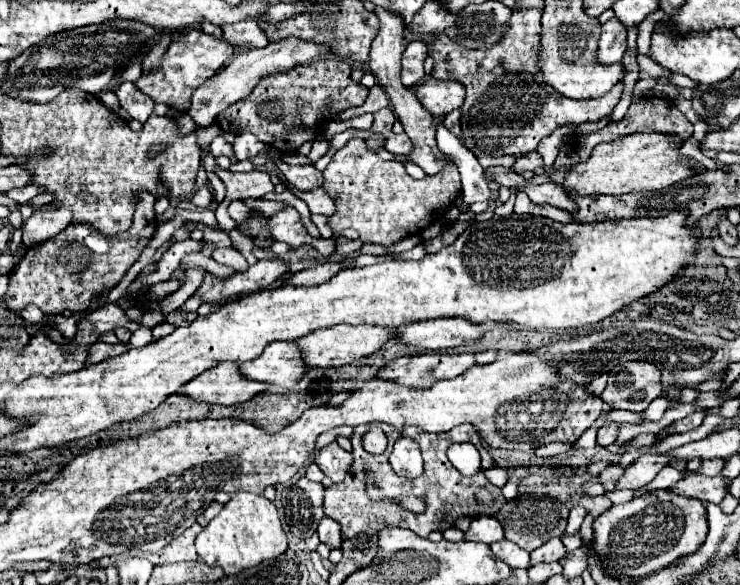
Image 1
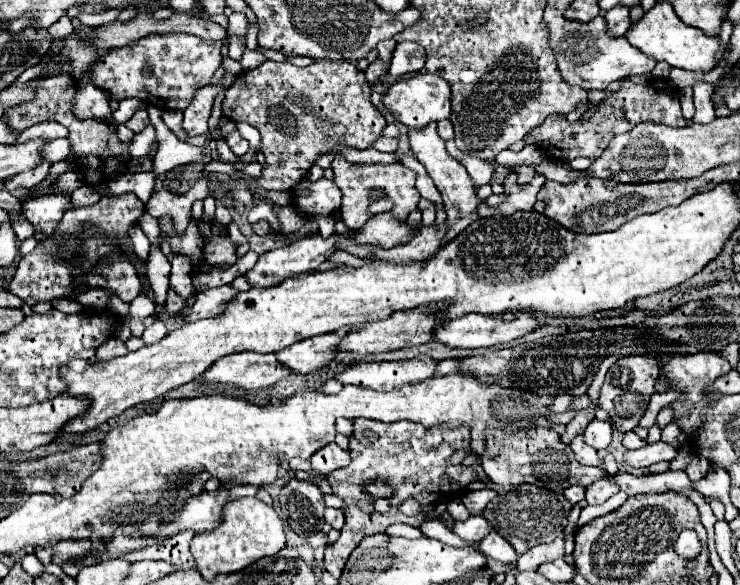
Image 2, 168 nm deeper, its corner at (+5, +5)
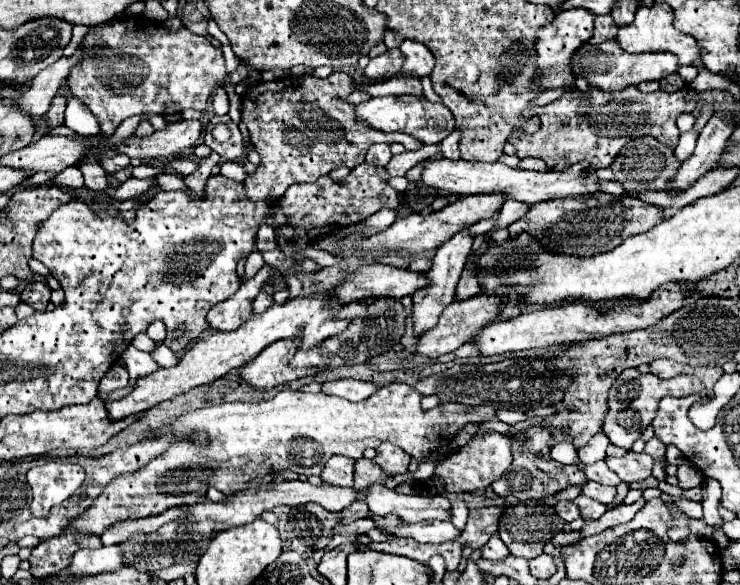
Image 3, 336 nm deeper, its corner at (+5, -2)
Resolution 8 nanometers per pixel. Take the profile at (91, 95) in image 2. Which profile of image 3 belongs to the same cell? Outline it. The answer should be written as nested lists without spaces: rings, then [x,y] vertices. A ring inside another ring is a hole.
[[[75,97],[67,103],[67,109],[65,109],[65,127],[69,127],[71,131],[75,131],[77,135],[83,135],[83,137],[99,135],[99,123],[97,123],[97,119],[85,107],[85,103],[81,103]]]

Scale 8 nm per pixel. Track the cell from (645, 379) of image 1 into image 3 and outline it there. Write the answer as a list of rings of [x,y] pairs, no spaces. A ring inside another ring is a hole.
[[[625,369],[615,381],[609,391],[609,413],[603,423],[603,433],[609,437],[613,445],[619,445],[627,451],[631,451],[633,443],[641,437],[643,429],[651,425],[651,421],[657,415],[659,401],[663,397],[687,397],[687,395],[703,395],[703,383],[697,377],[691,375],[679,375],[673,379],[659,379],[653,373],[639,373],[637,369]]]

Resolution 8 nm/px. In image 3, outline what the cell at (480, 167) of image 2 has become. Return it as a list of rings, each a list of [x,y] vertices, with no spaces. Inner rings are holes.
[[[453,131],[449,137],[445,137],[445,141],[441,143],[443,157],[453,159],[453,161],[457,161],[457,159],[459,159],[459,149],[457,149],[459,139],[461,139],[461,133],[459,133],[459,131]]]

